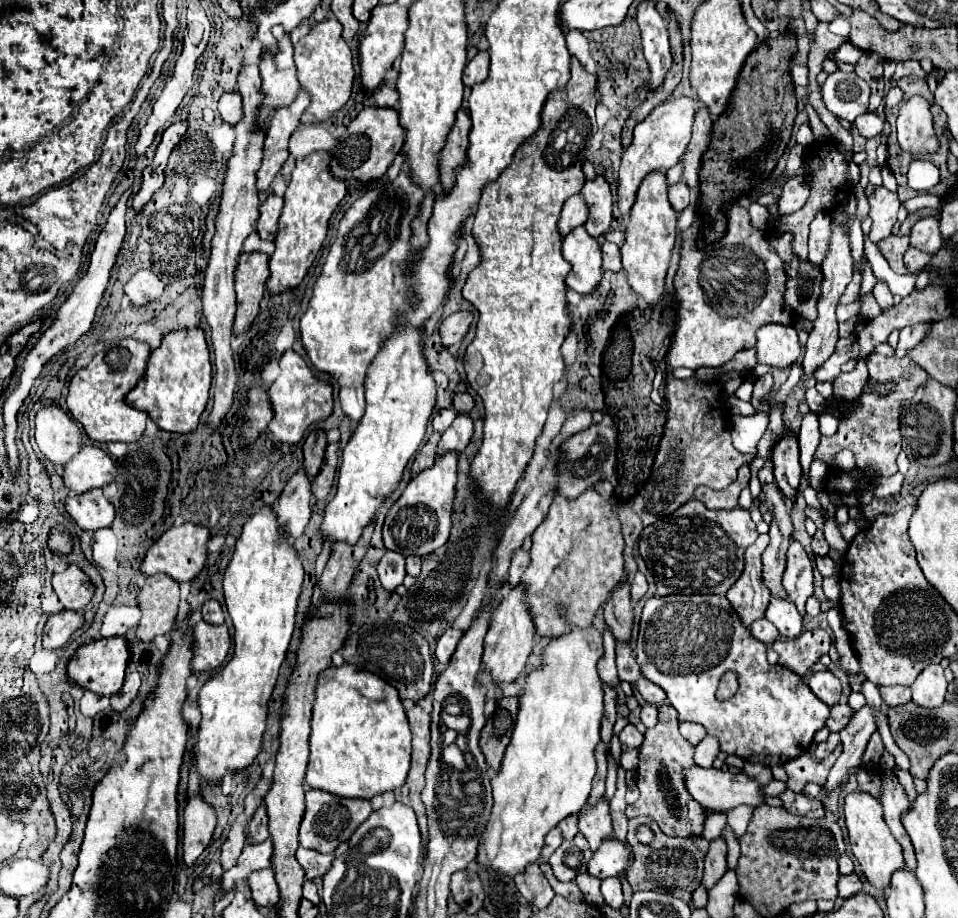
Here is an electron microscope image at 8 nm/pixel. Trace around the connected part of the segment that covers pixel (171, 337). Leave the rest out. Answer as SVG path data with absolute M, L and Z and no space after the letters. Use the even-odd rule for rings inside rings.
M200 327L170 331L164 335L160 347L152 349L146 373L126 395L126 403L140 411L146 411L150 419L164 431L190 433L198 427L198 421L206 407L210 381L212 365L204 331Z

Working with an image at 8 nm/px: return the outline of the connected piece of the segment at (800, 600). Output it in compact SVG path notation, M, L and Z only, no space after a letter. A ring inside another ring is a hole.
M794 541L788 547L788 565L784 573L784 587L788 591L788 599L798 607L800 615L806 615L804 603L814 593L812 587L812 559L808 557L806 549Z

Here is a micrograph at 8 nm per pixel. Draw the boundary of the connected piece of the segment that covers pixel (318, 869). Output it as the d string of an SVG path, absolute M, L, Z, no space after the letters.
M344 841L340 843L336 851L330 853L330 855L322 855L322 853L318 853L318 851L300 847L300 849L296 851L296 855L298 855L298 863L300 863L300 865L304 867L304 871L306 871L306 879L322 877L322 875L330 869L332 861L334 861L336 857L340 857L340 853L348 851L348 847L348 841Z

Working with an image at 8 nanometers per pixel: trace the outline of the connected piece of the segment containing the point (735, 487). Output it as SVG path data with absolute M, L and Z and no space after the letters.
M742 465L738 469L738 477L732 485L728 485L722 491L714 491L714 489L700 485L700 489L696 489L696 493L694 493L694 499L702 501L708 509L734 509L734 507L738 507L740 491L744 487L748 487L748 479L750 479L748 465Z

